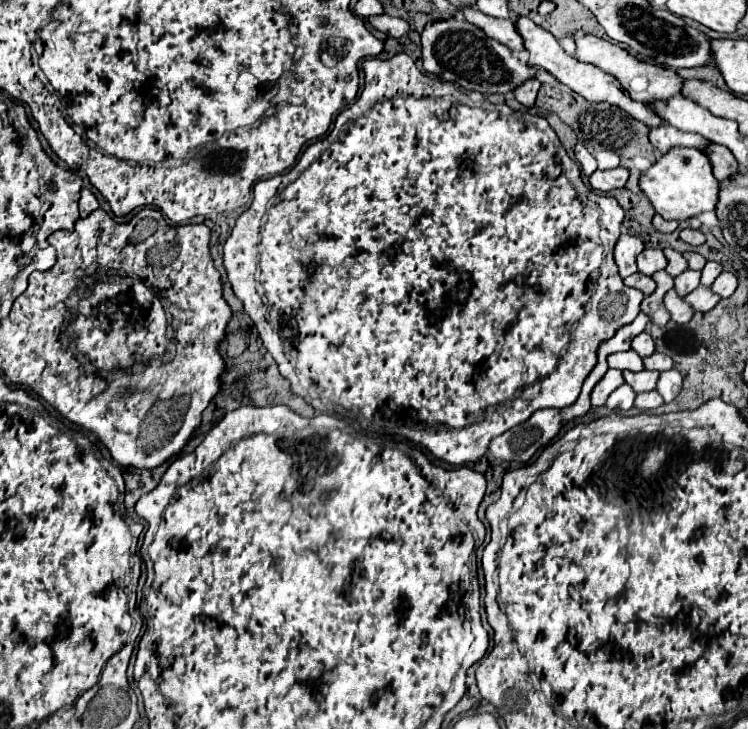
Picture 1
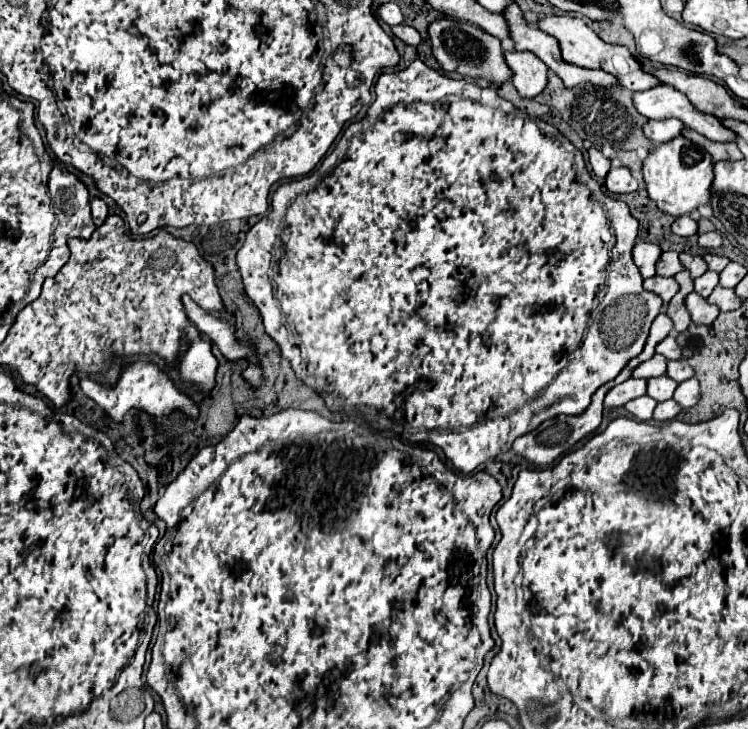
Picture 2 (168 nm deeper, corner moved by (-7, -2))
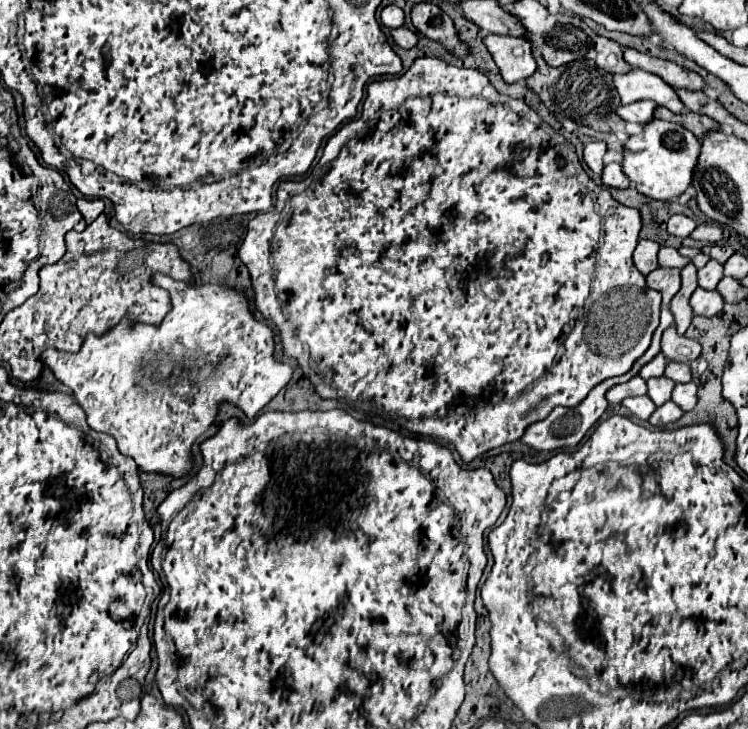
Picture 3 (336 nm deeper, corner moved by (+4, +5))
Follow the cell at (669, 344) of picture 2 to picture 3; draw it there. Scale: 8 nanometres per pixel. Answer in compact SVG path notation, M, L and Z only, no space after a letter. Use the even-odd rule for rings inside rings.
M668 327L662 335L662 353L670 359L670 361L684 361L684 363L692 363L694 359L700 357L700 343L696 339L688 339L684 335L676 333L676 327Z

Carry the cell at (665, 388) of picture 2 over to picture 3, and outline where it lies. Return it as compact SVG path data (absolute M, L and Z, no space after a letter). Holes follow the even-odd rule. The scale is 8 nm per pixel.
M654 377L648 381L648 397L656 403L656 405L664 405L664 401L672 399L672 389L676 387L676 383L668 377Z

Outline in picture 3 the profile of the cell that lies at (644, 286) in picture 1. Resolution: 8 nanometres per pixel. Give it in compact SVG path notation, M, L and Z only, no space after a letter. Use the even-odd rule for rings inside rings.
M659 267L646 275L646 284L650 289L654 289L662 295L662 305L668 309L671 299L681 287L680 269Z

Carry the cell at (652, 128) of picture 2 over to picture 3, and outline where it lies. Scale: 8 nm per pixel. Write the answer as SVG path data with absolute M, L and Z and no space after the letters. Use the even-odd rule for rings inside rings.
M636 101L636 103L628 103L628 105L620 105L620 109L616 109L616 113L624 121L634 121L634 123L644 125L654 117L654 109L656 109L654 101Z

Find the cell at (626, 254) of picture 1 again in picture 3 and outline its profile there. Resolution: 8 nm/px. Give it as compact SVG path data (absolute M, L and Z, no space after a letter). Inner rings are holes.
M642 239L634 251L634 265L638 267L638 271L642 275L652 273L654 269L658 269L658 249L660 245L656 241L646 241Z

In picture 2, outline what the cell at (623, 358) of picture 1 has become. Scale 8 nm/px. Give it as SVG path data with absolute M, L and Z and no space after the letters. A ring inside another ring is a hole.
M655 354L651 360L637 366L633 370L633 376L647 380L647 378L653 378L653 376L663 376L665 370L667 370L667 360L661 354Z

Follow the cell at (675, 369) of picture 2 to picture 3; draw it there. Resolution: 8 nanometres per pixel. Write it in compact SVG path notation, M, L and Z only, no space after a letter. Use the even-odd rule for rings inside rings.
M670 361L668 367L666 367L666 377L670 377L676 383L688 383L688 381L692 381L690 365L686 365L686 363L672 363Z

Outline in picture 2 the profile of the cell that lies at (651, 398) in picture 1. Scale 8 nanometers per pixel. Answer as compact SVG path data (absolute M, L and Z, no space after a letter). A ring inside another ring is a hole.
M665 400L665 402L659 402L659 404L655 406L653 418L655 418L655 420L665 422L665 420L675 418L675 416L679 414L679 410L681 410L681 406L679 406L675 400Z

